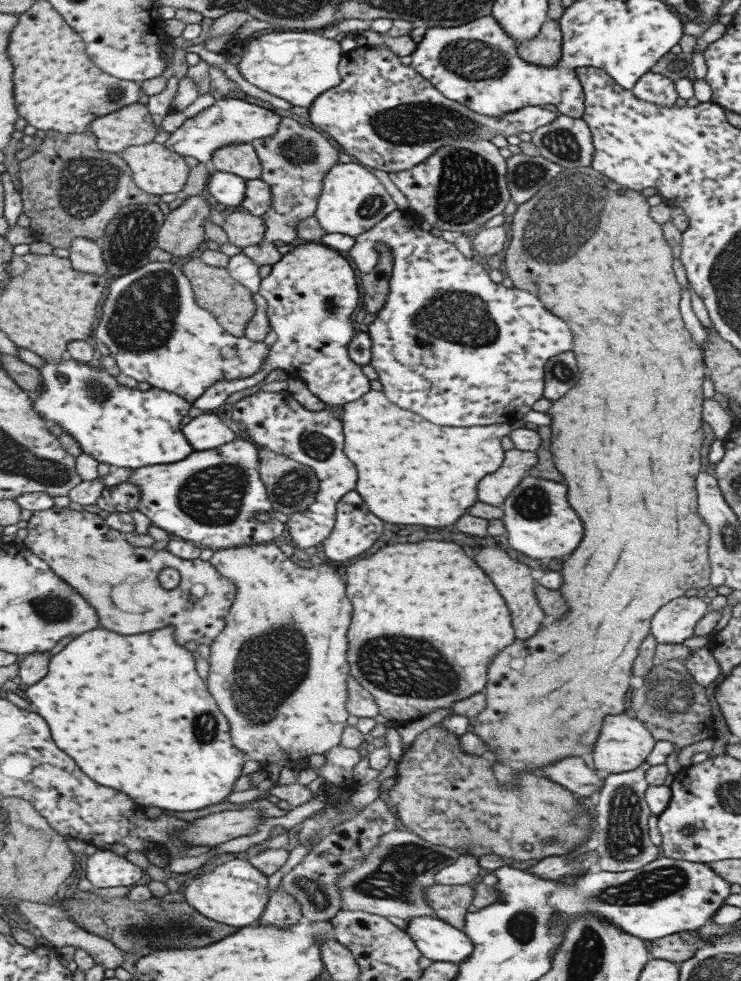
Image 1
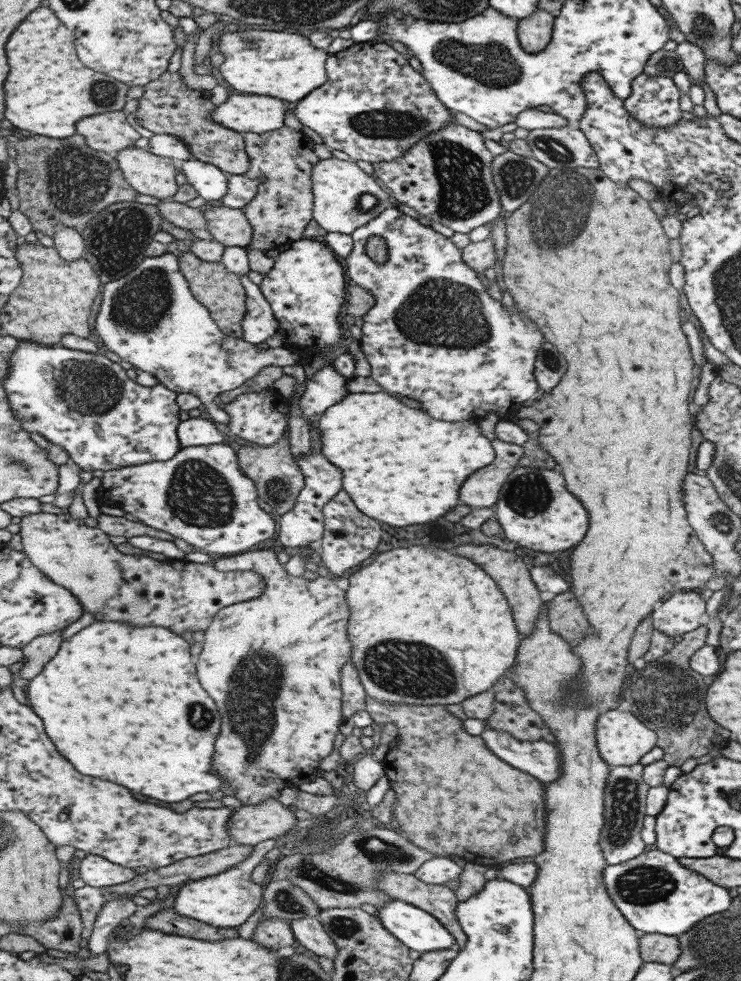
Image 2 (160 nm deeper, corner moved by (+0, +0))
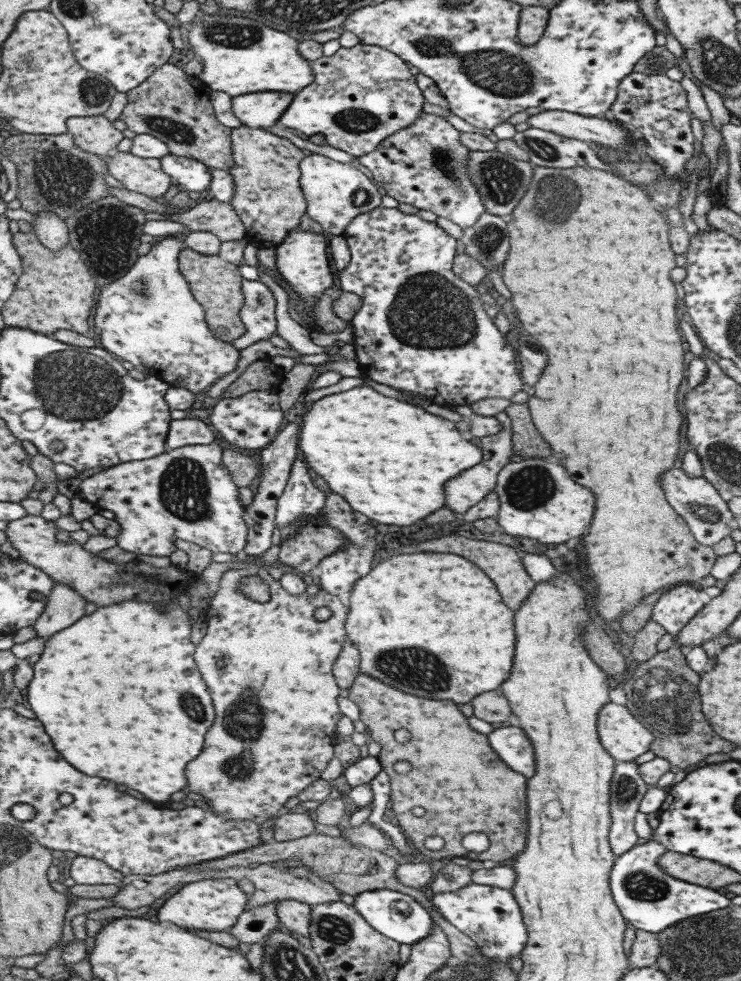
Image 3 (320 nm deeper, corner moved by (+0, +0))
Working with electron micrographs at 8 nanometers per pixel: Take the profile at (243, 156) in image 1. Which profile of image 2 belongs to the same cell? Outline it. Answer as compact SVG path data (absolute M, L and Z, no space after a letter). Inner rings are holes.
M177 71L164 72L144 87L145 94L138 99L138 109L134 112L134 118L140 120L145 130L150 130L154 135L176 136L188 145L193 159L212 164L226 174L243 175L248 169L248 158L244 151L242 134L210 119L214 105L209 101L210 94L207 90L191 90L183 84Z

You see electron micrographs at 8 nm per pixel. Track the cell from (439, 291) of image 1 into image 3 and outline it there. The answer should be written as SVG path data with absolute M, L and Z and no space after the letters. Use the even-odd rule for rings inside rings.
M381 206L355 216L341 235L347 243L350 261L338 273L339 288L361 298L358 313L350 323L353 358L364 376L395 390L416 392L431 404L446 408L469 406L481 398L508 399L513 393L523 391L516 352L506 342L507 336L503 338L485 314L483 296L450 271L459 245L453 236L415 214Z

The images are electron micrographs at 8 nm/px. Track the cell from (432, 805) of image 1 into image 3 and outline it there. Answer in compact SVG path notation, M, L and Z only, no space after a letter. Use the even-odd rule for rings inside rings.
M357 674L351 688L347 690L347 698L357 705L359 721L365 727L367 736L380 744L376 759L380 768L388 776L391 794L388 803L390 812L396 816L404 836L409 836L414 847L421 852L421 858L441 859L448 857L467 856L469 860L492 860L495 863L511 858L522 850L527 832L527 803L525 803L526 776L511 770L489 746L485 735L481 735L467 726L465 716L456 704L449 700L425 700L419 696L409 696L399 692L381 680L369 678L365 674ZM403 729L409 732L411 738L407 743L395 742L393 733ZM398 760L411 763L411 770L399 774L393 771L393 764ZM421 807L425 810L422 816L414 816L411 810ZM470 832L482 832L487 835L488 847L483 852L475 853L461 846L461 838ZM429 836L439 836L443 839L443 847L436 851L428 851L423 840Z

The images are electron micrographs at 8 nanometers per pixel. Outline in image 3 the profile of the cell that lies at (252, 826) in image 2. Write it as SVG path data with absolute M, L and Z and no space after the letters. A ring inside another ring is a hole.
M285 813L274 820L272 828L273 841L285 842L295 840L316 832L315 821L307 813Z

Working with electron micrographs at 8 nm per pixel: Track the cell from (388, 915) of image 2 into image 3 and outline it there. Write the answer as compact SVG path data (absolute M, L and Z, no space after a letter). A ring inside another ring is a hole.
M393 889L363 891L354 895L352 907L371 928L395 943L411 946L431 934L432 920L428 910L405 893Z

